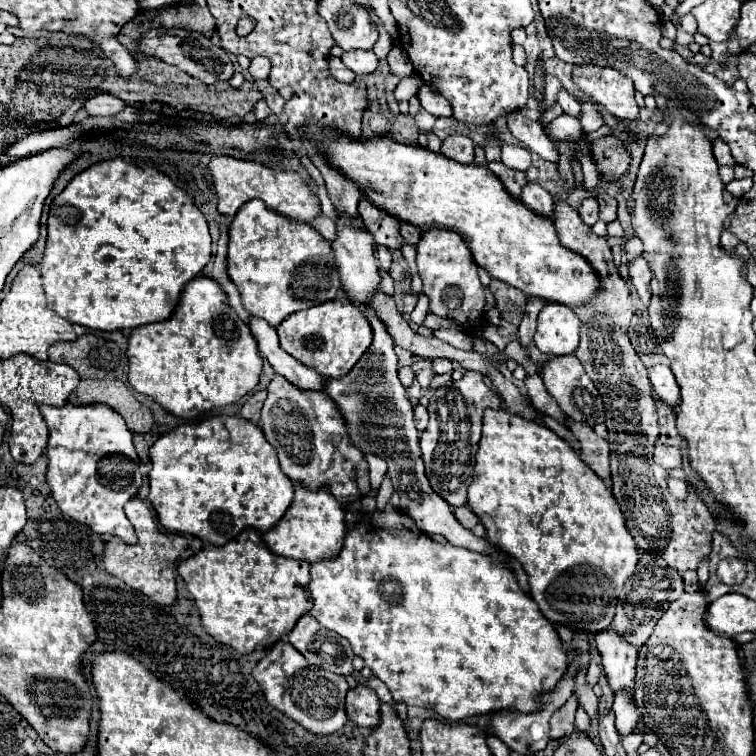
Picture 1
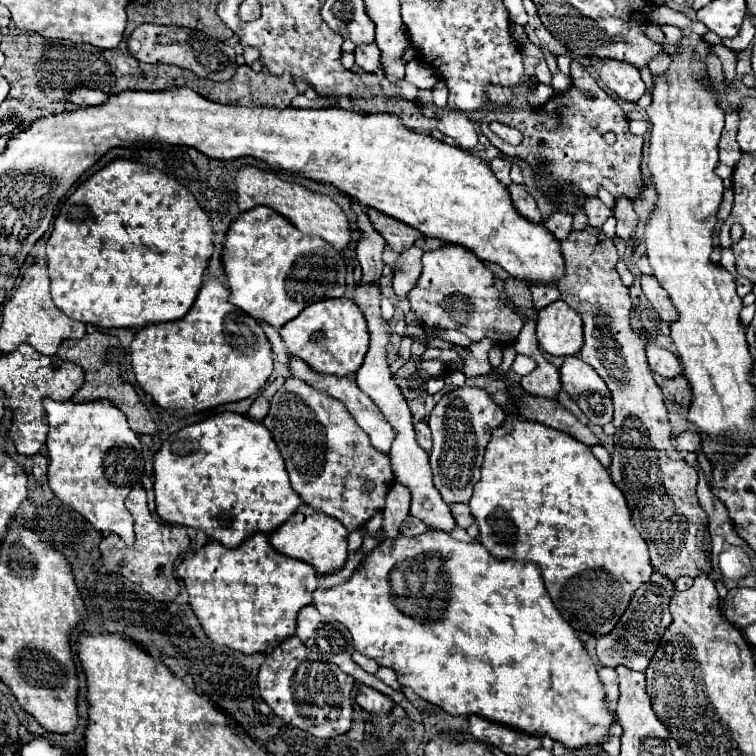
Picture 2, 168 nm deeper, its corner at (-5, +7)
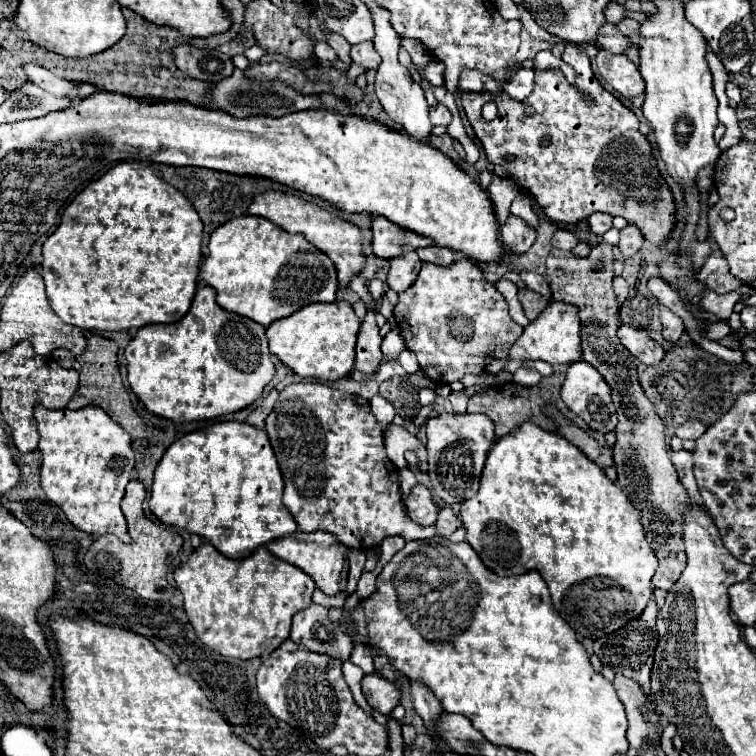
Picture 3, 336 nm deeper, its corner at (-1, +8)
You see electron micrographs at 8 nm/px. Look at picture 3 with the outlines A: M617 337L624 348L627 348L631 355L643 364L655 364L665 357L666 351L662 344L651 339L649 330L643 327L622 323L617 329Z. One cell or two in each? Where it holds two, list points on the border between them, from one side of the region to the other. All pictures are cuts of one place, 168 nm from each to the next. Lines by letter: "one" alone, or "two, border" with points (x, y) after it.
A: one

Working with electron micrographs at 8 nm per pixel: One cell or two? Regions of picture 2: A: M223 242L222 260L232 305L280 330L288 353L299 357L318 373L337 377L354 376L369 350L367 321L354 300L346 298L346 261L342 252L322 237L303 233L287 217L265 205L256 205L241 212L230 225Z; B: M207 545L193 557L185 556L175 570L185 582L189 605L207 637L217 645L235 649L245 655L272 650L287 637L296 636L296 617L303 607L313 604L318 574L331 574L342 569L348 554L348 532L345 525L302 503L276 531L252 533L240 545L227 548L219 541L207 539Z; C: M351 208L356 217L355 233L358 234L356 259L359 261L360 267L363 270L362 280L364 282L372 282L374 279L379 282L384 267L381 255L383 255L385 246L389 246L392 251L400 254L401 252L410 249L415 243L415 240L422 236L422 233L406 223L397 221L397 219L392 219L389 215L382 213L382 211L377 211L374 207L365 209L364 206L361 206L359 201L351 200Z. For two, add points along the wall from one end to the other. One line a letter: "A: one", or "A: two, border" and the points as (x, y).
A: two, border (344, 297), (318, 300), (307, 306), (297, 316), (288, 320), (279, 329)
B: two, border (268, 534), (268, 541), (279, 552), (306, 561), (314, 568), (317, 574)
C: two, border (365, 209), (370, 223), (386, 244)

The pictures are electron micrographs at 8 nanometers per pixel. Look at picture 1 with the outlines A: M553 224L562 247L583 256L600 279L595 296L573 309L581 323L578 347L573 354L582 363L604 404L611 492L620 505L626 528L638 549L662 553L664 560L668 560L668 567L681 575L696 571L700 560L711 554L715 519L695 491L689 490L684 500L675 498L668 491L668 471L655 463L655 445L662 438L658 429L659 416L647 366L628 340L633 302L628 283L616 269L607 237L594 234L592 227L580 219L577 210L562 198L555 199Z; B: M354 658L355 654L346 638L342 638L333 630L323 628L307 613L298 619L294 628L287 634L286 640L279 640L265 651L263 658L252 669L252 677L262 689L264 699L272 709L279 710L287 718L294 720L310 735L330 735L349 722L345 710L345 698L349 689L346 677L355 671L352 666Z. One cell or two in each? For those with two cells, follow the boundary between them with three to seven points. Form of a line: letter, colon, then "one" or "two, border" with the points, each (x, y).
A: one
B: two, border (287, 638), (288, 642), (310, 664), (345, 677)

